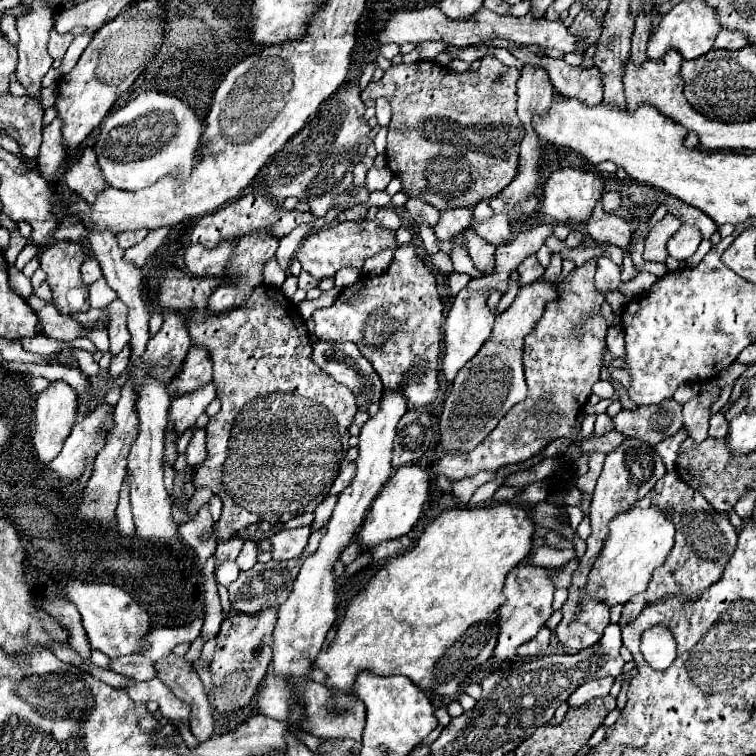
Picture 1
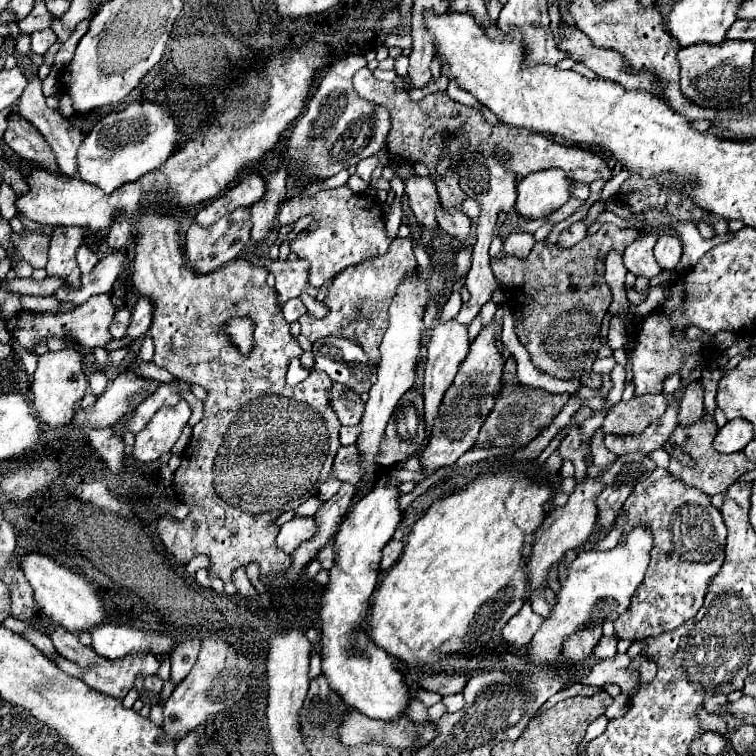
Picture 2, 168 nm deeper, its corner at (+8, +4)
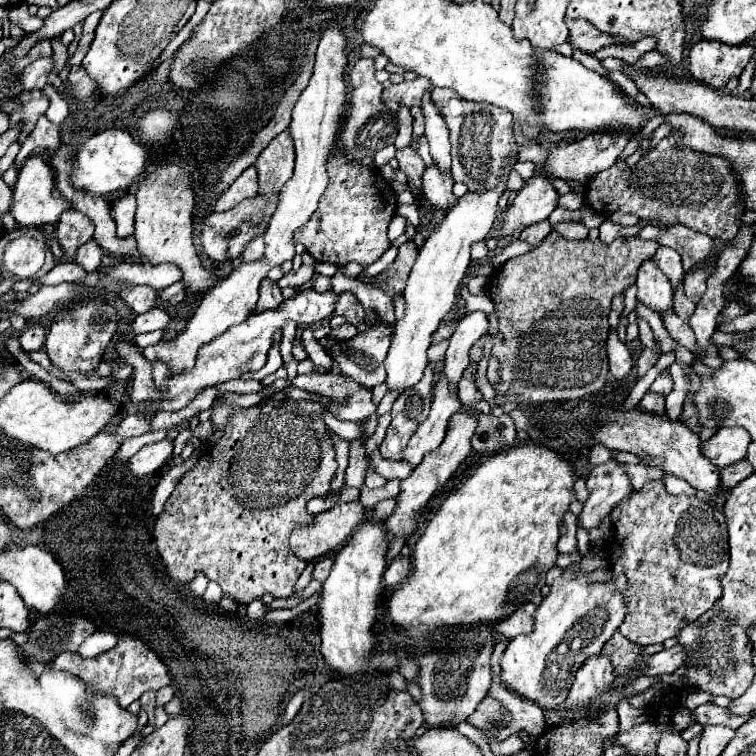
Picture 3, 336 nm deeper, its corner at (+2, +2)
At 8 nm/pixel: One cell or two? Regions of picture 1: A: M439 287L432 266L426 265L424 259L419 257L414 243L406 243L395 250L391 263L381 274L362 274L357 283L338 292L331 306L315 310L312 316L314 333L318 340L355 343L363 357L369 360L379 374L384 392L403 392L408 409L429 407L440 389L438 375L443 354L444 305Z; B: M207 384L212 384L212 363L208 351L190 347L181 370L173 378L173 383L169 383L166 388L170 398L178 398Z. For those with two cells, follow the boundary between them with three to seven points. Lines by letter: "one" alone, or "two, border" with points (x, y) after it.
A: one
B: one

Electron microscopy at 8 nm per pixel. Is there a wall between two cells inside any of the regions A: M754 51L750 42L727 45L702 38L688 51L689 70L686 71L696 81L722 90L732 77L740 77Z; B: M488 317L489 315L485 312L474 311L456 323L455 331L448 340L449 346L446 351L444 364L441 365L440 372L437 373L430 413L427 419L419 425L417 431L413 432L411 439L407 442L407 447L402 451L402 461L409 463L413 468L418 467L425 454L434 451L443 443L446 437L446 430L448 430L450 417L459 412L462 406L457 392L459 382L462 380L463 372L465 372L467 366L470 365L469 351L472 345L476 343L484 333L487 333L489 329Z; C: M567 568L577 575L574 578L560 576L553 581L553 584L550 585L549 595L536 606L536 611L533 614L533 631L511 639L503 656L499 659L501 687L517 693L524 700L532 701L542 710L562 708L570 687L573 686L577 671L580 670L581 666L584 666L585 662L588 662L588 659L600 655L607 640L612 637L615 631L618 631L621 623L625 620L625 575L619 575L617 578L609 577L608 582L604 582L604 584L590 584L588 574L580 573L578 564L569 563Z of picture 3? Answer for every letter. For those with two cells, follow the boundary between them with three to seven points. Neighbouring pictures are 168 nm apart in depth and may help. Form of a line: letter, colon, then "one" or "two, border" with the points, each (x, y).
A: one
B: two, border (439, 372), (444, 375), (448, 388), (456, 391)
C: one

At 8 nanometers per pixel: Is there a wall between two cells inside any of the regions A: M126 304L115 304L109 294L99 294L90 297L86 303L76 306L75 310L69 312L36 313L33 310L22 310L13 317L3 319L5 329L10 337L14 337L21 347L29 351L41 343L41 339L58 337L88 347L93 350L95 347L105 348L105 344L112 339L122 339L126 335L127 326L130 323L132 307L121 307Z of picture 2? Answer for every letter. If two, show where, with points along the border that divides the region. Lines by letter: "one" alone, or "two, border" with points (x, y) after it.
A: two, border (117, 305), (108, 327), (108, 333), (112, 338)

